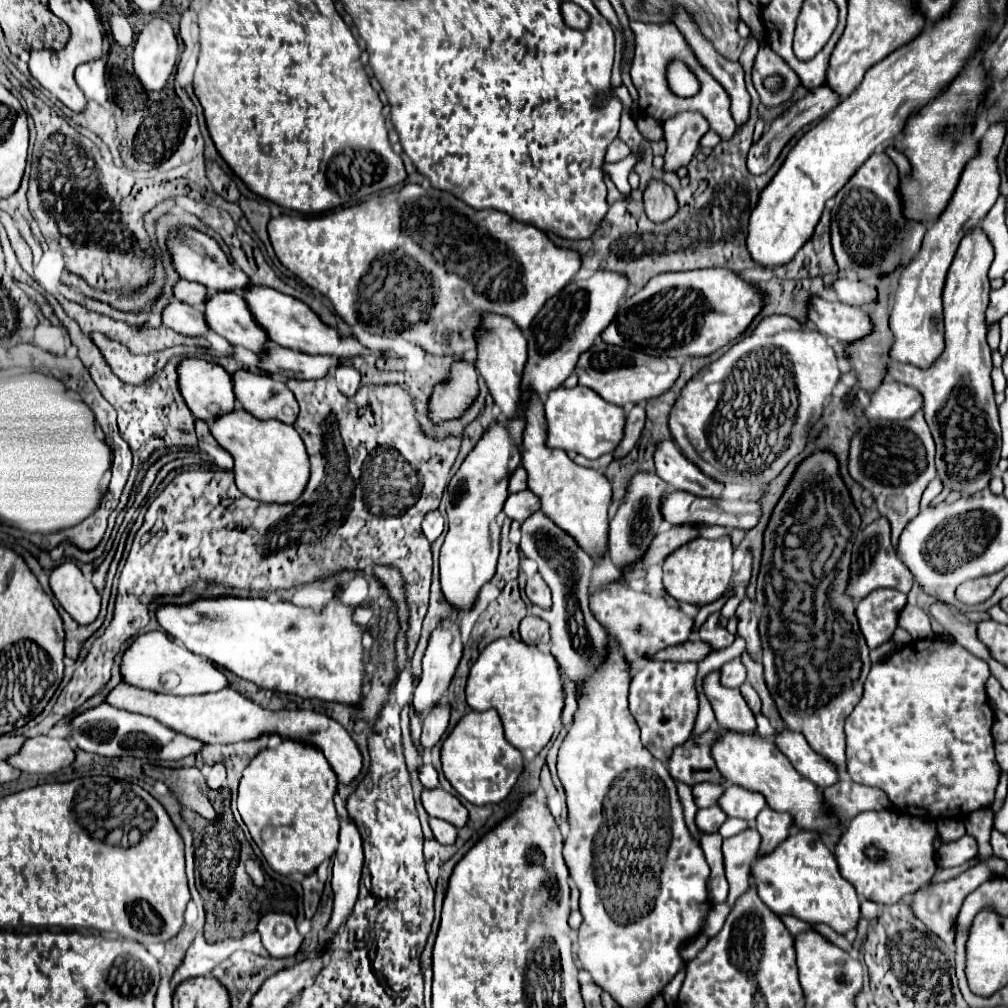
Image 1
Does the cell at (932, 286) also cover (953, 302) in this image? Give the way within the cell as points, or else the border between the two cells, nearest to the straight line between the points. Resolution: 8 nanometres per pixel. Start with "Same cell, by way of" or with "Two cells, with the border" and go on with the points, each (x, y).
Two cells, with the border (901, 363), (909, 363), (919, 367), (921, 370), (928, 370), (944, 352), (945, 327), (942, 297), (946, 277), (960, 241), (968, 231), (981, 224)

